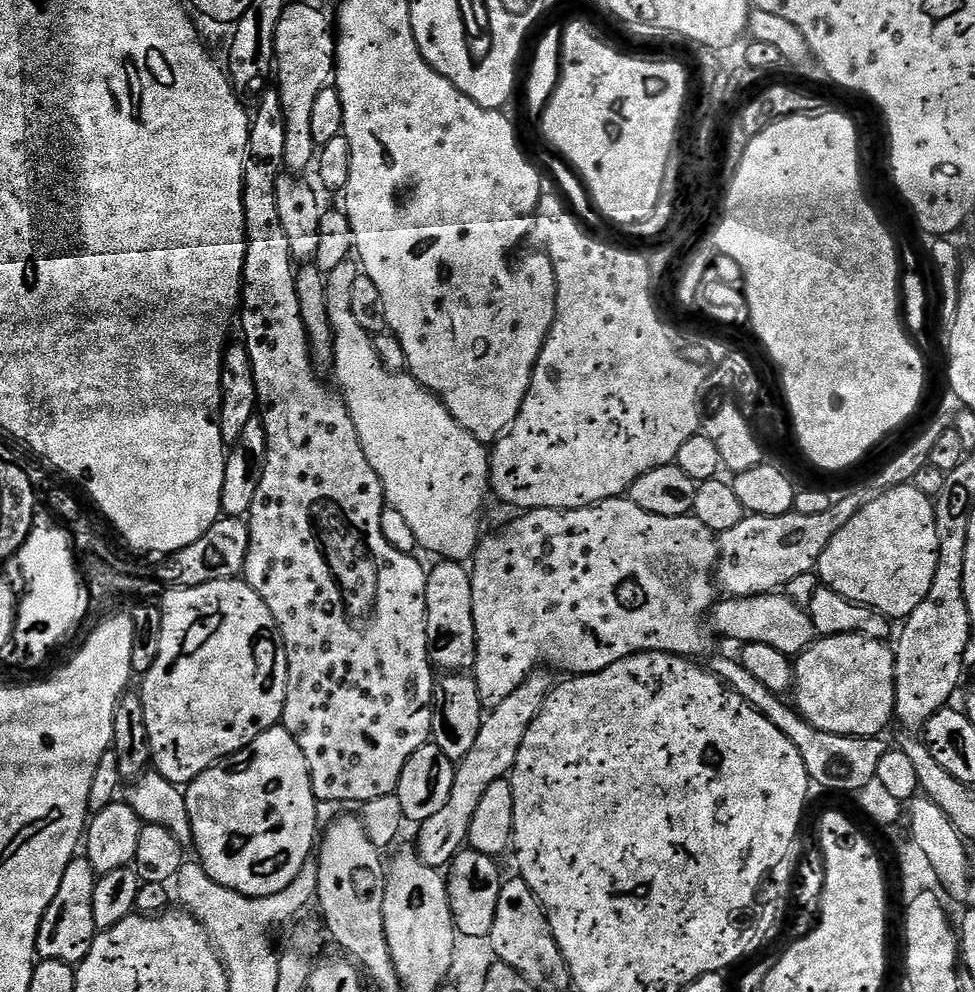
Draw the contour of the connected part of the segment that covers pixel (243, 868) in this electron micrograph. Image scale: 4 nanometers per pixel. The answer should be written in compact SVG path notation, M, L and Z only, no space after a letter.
M283 726L266 730L258 738L254 738L254 742L250 742L250 746L246 746L241 752L235 752L228 759L212 765L211 768L207 768L203 774L198 778L194 778L192 783L187 785L184 797L186 798L186 806L190 810L194 844L200 847L199 863L204 865L206 874L210 874L210 878L214 878L214 882L218 882L238 894L269 896L286 890L286 886L290 886L290 882L294 882L294 878L298 878L298 874L302 870L304 863L307 862L308 857L313 855L314 845L318 840L318 828L316 832L316 807L318 807L318 801L312 789L312 779L310 778L310 770L308 769L306 758L302 754L298 742Z

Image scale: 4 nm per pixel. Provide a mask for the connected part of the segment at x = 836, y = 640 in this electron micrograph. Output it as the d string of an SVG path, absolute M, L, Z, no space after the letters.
M855 634L817 638L805 652L795 657L794 667L795 707L818 730L839 736L879 737L880 731L888 723L893 723L896 714L896 654L885 641Z

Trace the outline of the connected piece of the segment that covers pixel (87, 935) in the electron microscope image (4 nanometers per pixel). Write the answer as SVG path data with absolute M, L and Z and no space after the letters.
M77 854L62 874L62 886L54 894L54 902L46 910L36 939L36 955L40 960L57 960L76 966L90 954L98 929L94 918L94 892L98 873L87 855Z

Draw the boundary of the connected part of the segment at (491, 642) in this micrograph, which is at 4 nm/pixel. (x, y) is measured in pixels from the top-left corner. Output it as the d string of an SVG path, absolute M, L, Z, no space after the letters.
M617 498L593 504L590 508L533 508L517 515L513 524L505 526L493 536L485 535L476 545L476 554L470 561L472 573L472 593L474 594L474 626L476 627L476 667L474 675L480 701L485 709L491 710L506 702L522 682L537 671L539 664L553 664L564 674L589 676L595 672L614 666L614 662L640 652L669 652L671 656L689 658L707 657L713 651L713 633L710 631L709 616L718 603L718 565L720 562L720 541L717 533L691 514L686 516L663 516L642 510L632 500Z

